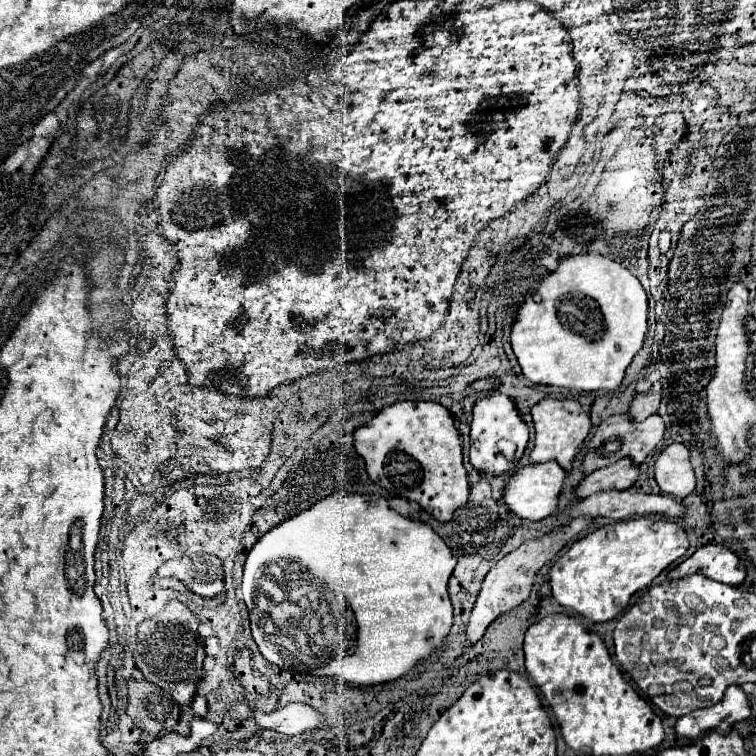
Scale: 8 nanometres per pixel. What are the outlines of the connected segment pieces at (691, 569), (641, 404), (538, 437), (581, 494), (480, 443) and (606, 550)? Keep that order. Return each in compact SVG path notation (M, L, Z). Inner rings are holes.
M703 545L689 559L671 569L669 577L677 579L691 573L699 573L727 585L741 585L745 579L745 565L723 545Z
M653 383L653 387L647 393L637 393L633 397L633 401L629 403L627 415L633 421L643 421L649 415L655 415L659 409L659 401L661 401L661 385Z
M543 399L531 407L531 417L533 417L533 425L535 425L535 445L533 445L533 451L529 453L531 461L541 463L541 461L555 459L557 463L561 463L561 467L565 471L569 471L581 443L589 435L589 429L591 429L589 415L581 409L579 401L575 401L575 399L565 399L565 401Z
M619 459L613 465L601 467L593 471L591 475L585 475L585 479L573 487L577 499L585 499L599 491L625 491L629 489L639 477L639 467L631 463L631 459Z
M493 393L485 399L479 399L473 407L473 421L471 421L471 431L469 431L469 439L471 439L471 449L469 449L469 461L471 465L481 471L481 473L493 473L493 475L501 475L505 471L513 471L515 463L521 459L527 439L529 439L529 429L525 425L525 421L521 419L517 407L513 405L513 401L503 395L503 393ZM499 439L509 439L517 445L515 457L513 461L509 461L505 455L501 455L501 451L497 449L497 441Z
M647 517L599 527L575 541L551 567L553 597L589 621L611 621L629 605L629 599L639 589L647 587L663 569L681 559L687 549L689 537L675 521Z

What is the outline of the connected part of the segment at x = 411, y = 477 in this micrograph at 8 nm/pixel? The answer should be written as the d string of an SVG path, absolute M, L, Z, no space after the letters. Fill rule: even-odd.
M397 401L355 429L355 449L365 459L369 477L393 495L417 501L445 523L469 499L461 439L451 413L435 401Z

